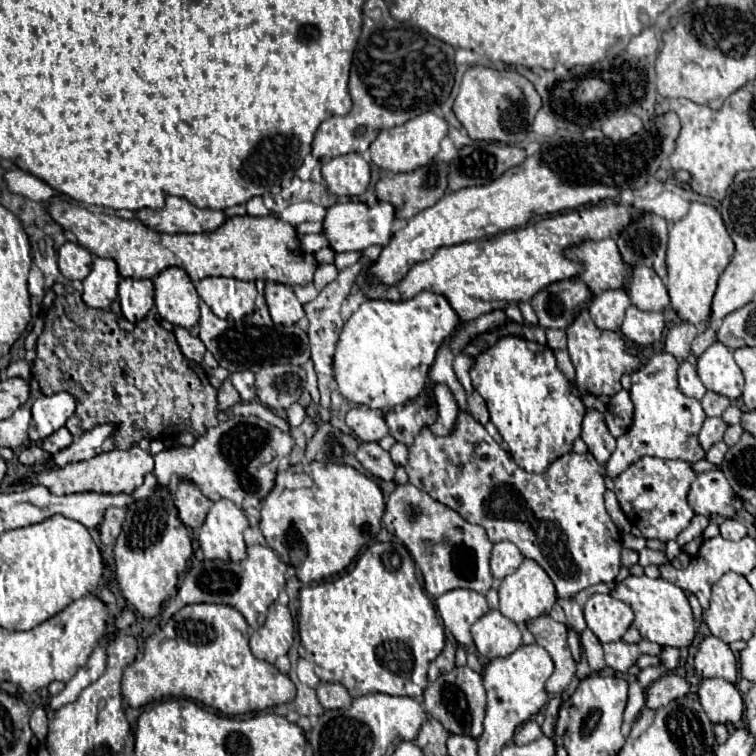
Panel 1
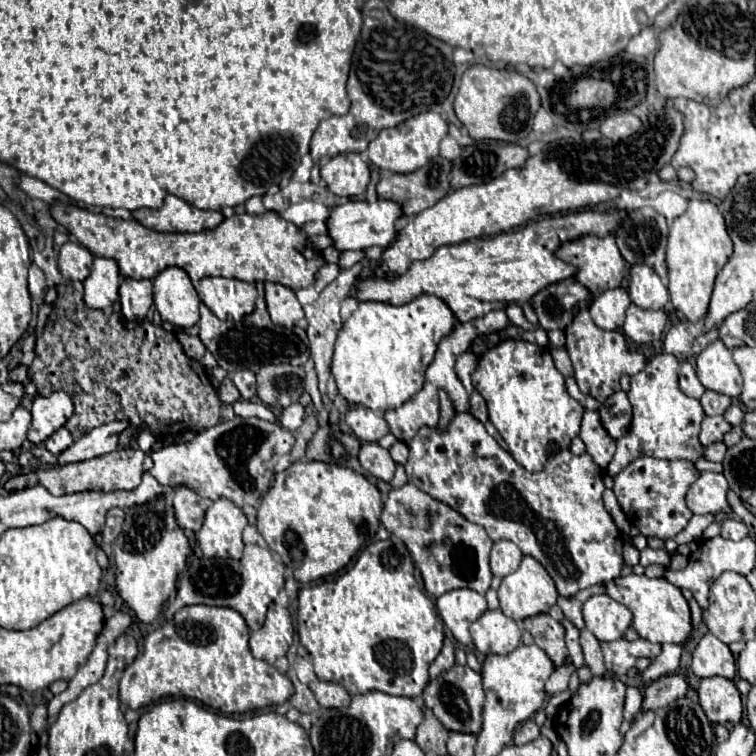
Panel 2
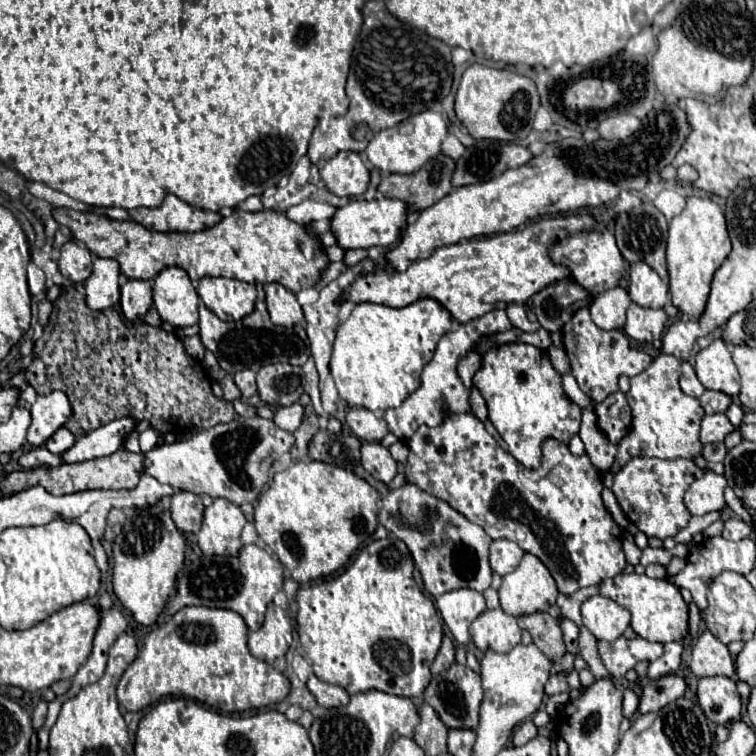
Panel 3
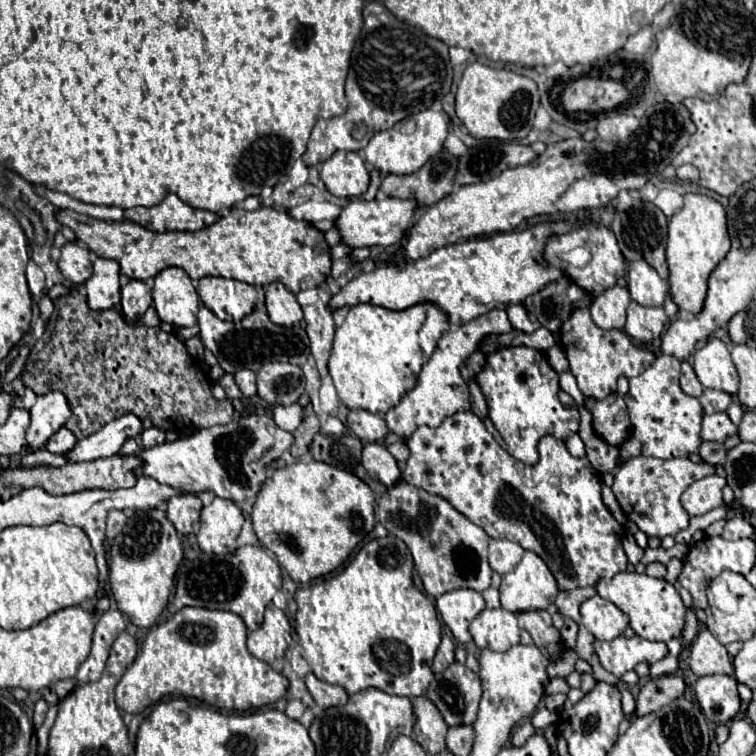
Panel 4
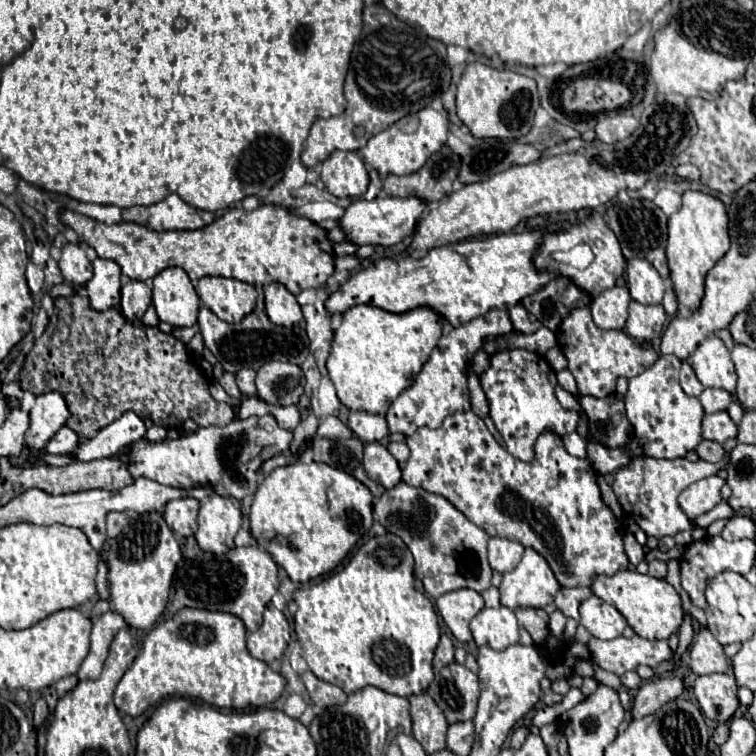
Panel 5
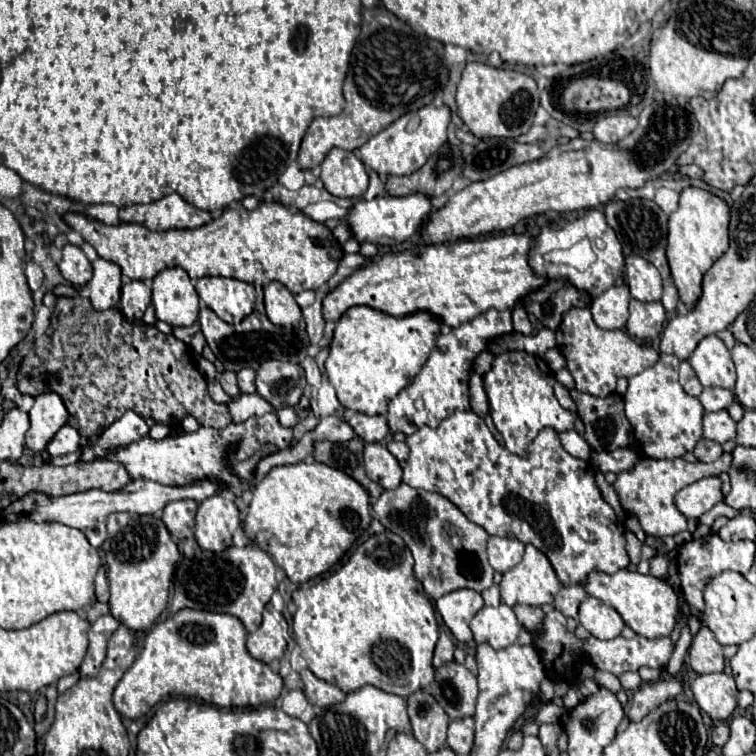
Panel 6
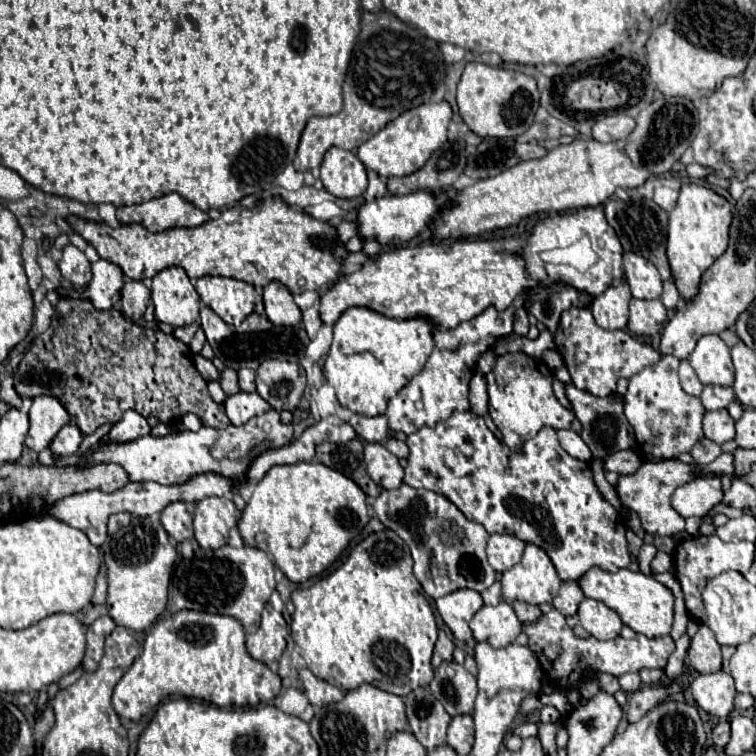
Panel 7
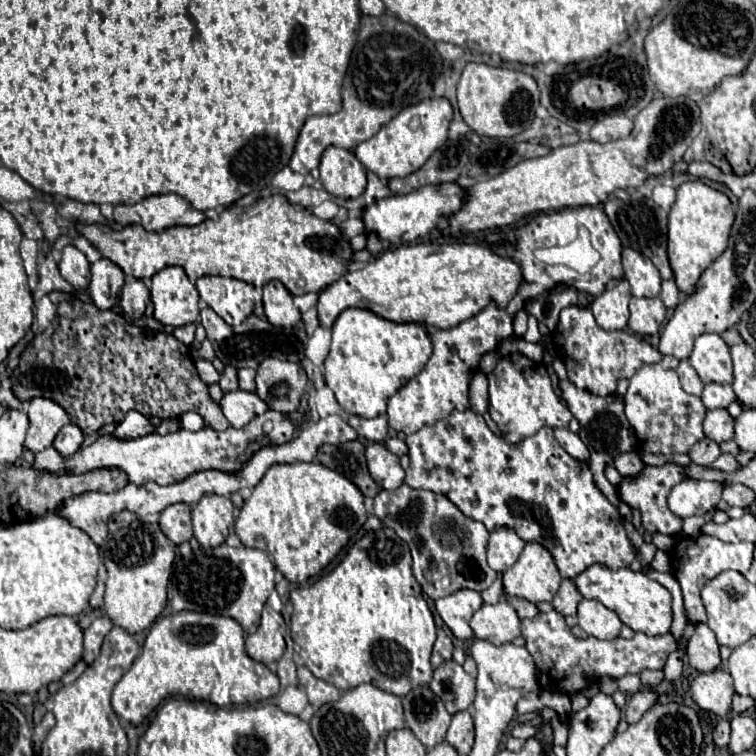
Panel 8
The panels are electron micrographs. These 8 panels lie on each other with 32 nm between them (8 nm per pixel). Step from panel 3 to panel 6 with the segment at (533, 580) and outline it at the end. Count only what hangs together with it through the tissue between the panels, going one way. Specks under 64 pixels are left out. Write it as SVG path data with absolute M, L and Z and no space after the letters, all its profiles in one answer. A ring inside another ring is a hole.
M526 546L522 562L504 574L500 594L508 606L544 606L552 604L560 586L548 558L534 546Z

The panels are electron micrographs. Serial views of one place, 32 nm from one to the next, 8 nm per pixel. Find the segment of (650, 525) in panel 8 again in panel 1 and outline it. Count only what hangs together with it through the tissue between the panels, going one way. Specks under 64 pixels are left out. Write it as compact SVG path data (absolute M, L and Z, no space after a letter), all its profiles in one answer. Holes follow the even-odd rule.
M644 456L614 480L614 494L630 524L636 524L644 538L668 542L676 540L676 536L686 530L690 520L696 516L686 500L688 488L694 480L694 470L682 460L662 460Z

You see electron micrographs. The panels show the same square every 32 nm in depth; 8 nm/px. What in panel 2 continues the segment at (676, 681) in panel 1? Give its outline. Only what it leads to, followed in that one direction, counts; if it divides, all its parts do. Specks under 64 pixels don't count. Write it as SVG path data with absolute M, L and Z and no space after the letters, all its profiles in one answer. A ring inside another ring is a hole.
M674 673L664 675L654 682L650 682L644 690L644 710L658 710L666 704L674 702L676 698L682 698L688 690L688 684L684 676Z

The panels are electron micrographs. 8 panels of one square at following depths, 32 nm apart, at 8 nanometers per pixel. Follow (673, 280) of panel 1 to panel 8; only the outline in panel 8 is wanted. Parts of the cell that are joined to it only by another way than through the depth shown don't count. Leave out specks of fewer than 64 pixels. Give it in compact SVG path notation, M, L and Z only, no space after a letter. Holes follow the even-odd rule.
M698 180L684 182L678 188L676 204L668 214L668 258L670 258L676 286L684 296L688 296L692 288L696 288L696 280L700 280L702 272L728 246L732 222L734 222L734 208L722 192Z

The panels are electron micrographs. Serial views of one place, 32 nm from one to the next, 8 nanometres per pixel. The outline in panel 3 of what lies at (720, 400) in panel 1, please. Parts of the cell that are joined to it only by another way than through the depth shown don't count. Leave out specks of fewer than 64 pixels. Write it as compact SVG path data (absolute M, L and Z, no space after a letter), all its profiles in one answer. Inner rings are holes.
M706 390L700 396L700 404L704 408L706 414L722 414L726 412L726 408L732 404L732 398L726 396L724 392L716 392L716 390Z

